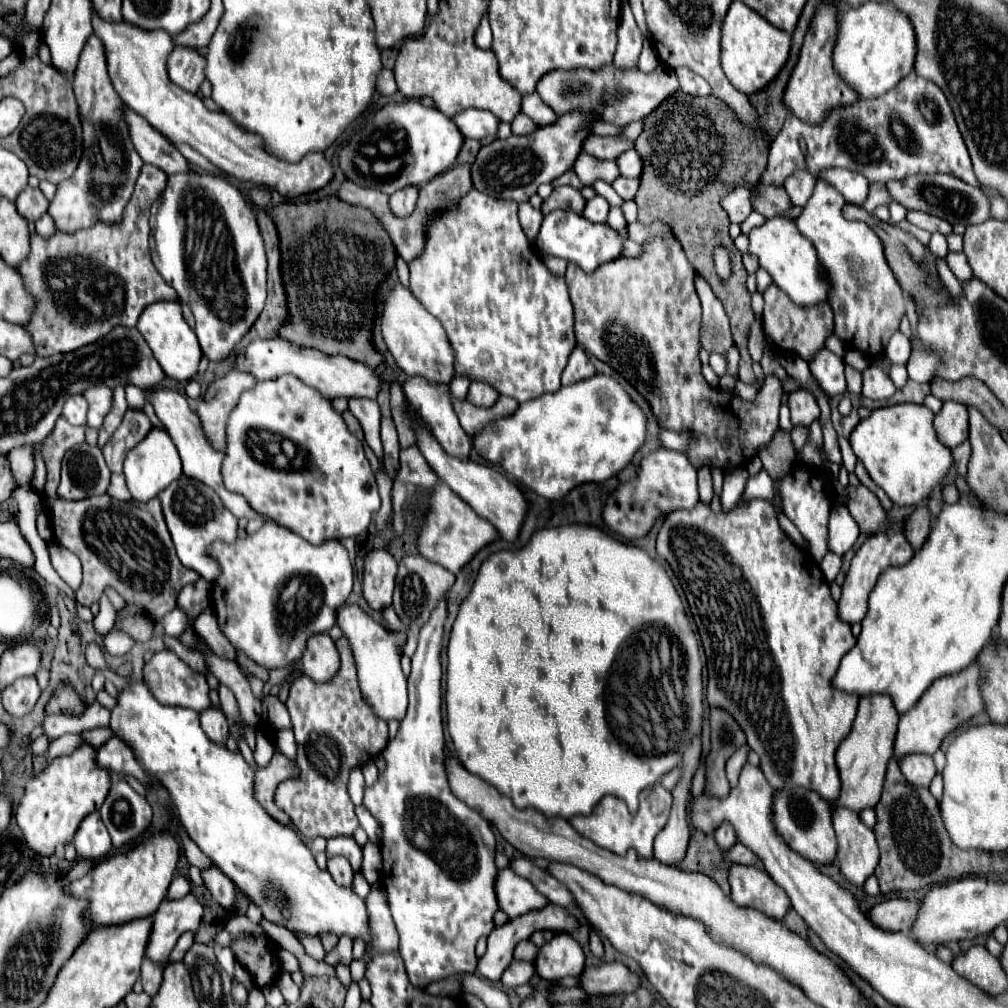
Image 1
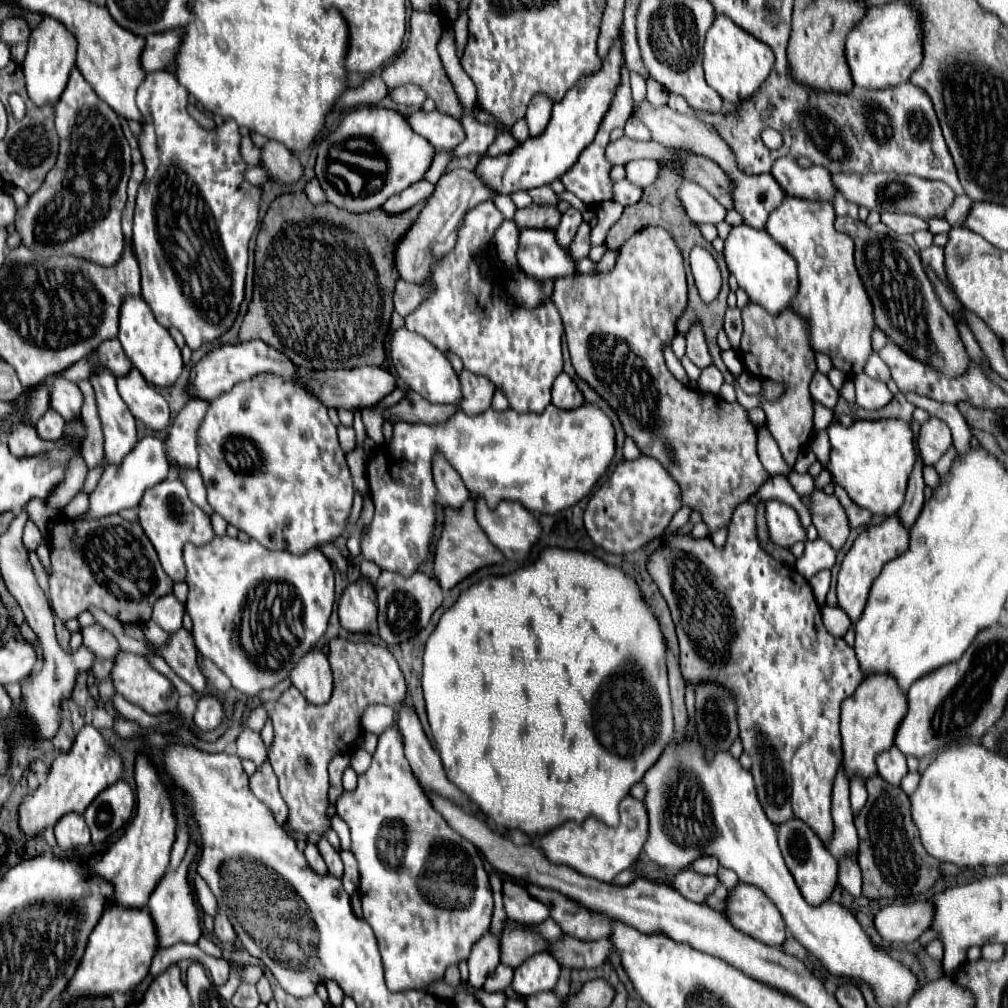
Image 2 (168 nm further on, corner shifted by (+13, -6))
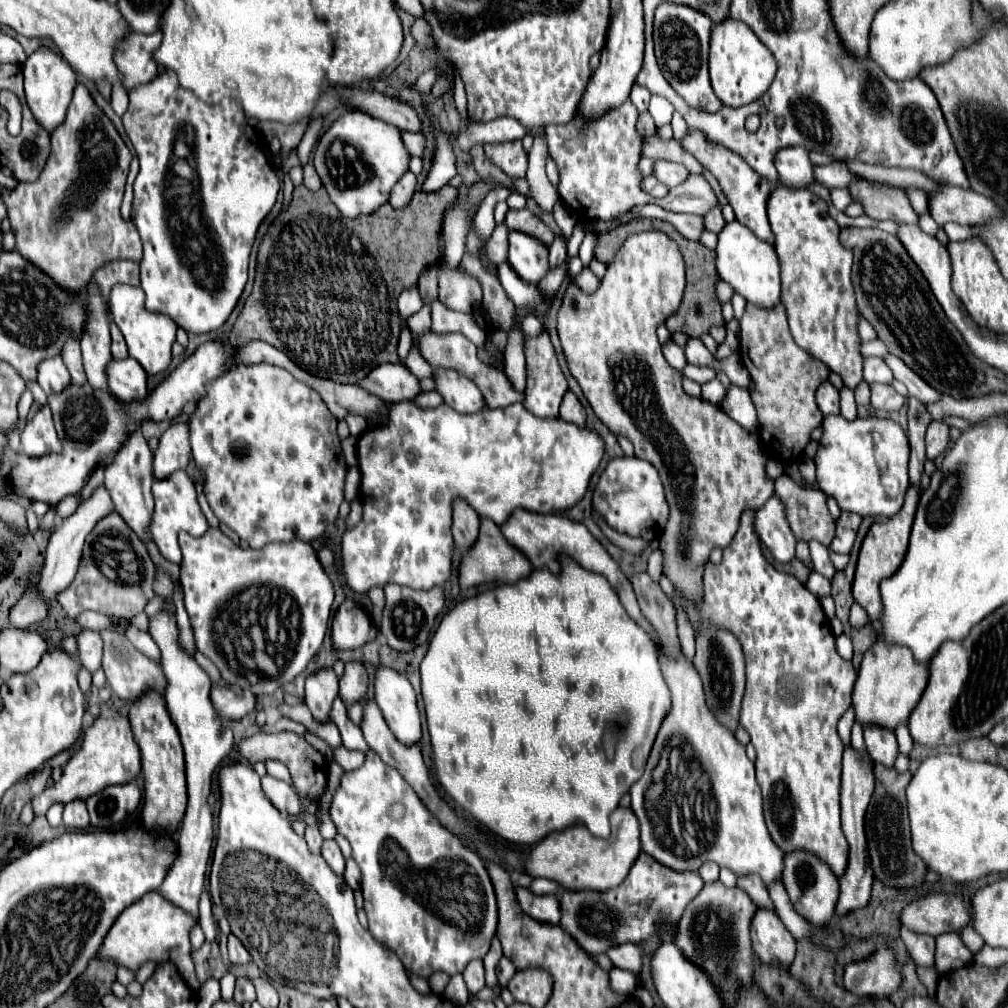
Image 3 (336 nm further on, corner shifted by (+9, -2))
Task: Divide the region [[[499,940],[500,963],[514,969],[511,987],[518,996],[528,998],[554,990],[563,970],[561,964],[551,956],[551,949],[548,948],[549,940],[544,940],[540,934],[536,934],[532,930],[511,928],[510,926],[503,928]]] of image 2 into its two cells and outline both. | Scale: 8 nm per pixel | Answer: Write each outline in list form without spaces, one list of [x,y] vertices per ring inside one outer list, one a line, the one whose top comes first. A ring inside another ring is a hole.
[[[505,926],[499,940],[500,963],[512,969],[521,966],[533,954],[551,953],[551,949],[548,948],[549,940],[544,940],[532,930]]]
[[[551,953],[533,954],[521,966],[514,969],[512,990],[524,998],[551,992],[557,985],[562,971],[561,964],[551,956]]]

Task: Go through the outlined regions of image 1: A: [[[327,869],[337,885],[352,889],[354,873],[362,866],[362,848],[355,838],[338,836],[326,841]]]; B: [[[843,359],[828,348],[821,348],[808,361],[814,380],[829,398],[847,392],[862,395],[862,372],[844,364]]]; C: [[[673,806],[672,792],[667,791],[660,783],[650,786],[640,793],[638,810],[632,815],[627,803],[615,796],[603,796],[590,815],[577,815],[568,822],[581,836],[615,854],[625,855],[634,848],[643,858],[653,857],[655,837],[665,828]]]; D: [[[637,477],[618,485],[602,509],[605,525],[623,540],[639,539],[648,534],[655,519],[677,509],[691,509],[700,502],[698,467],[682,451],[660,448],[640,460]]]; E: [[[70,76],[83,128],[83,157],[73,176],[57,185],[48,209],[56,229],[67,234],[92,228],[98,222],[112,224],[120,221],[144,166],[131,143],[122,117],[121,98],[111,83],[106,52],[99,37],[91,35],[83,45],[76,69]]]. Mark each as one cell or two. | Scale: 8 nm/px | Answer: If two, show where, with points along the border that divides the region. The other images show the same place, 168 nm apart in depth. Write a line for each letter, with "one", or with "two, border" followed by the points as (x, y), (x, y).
A: two, border (328, 857), (332, 855), (342, 856), (350, 864), (354, 872)
B: two, border (844, 364), (843, 373), (847, 391)
C: one
D: one
E: one

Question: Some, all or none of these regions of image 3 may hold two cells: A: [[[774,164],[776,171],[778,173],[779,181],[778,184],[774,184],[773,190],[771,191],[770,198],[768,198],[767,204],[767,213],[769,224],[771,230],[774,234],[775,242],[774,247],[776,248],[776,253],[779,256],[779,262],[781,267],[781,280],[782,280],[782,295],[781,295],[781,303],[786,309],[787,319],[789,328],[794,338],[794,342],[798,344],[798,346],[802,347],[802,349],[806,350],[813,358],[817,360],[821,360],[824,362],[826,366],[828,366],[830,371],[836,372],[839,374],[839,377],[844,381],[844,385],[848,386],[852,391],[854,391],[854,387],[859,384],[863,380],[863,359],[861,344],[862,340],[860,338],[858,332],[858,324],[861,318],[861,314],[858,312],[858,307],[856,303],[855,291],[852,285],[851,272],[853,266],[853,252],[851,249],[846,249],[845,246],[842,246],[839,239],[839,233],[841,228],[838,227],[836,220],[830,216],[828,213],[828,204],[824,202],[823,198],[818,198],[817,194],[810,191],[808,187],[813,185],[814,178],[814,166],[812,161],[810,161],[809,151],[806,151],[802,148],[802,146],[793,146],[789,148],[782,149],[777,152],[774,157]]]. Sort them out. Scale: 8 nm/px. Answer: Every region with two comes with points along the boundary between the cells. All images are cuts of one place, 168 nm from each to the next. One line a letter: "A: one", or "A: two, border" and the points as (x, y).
A: two, border (778, 184), (788, 188), (807, 188)

